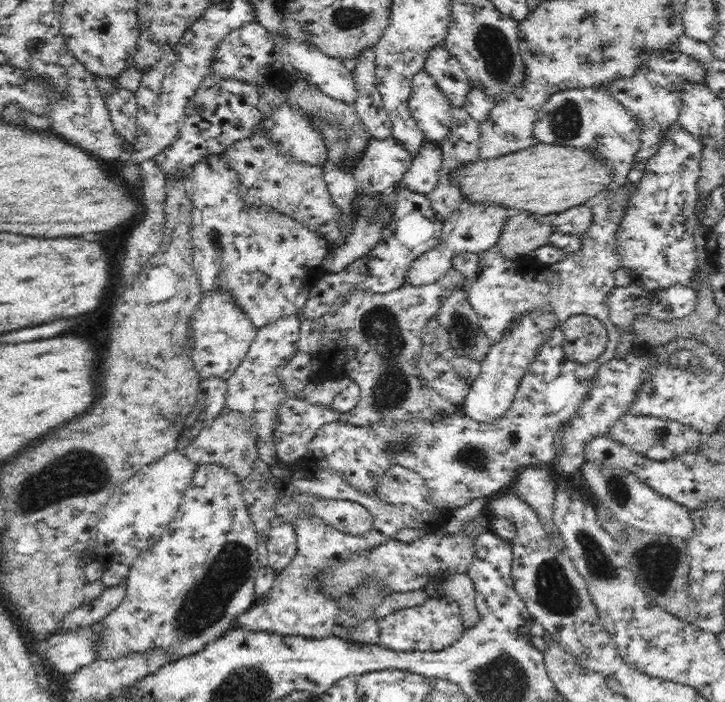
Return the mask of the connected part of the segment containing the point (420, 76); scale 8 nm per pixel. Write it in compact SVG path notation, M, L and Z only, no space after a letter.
M424 70L414 75L412 82L410 82L410 88L408 108L413 120L422 130L427 141L432 141L436 144L442 143L448 137L452 123L450 99L438 89L438 83Z

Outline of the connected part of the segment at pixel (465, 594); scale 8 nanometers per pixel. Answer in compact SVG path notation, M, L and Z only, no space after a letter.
M454 572L441 582L446 596L453 596L458 602L461 618L465 629L473 628L480 620L480 614L475 604L475 589L468 573Z

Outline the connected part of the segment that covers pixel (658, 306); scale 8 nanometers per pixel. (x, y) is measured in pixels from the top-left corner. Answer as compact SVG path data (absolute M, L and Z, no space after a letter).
M673 284L651 294L649 314L660 320L684 318L695 311L696 291L690 286Z

